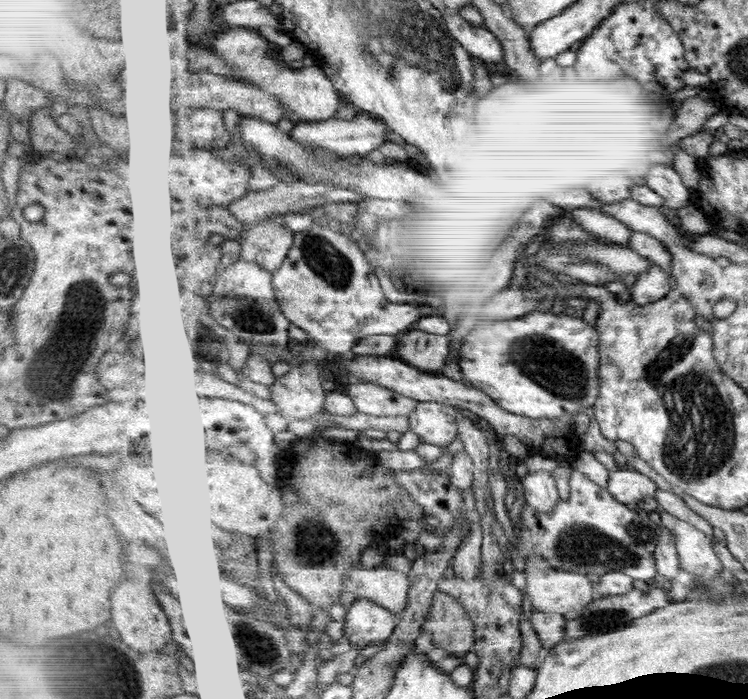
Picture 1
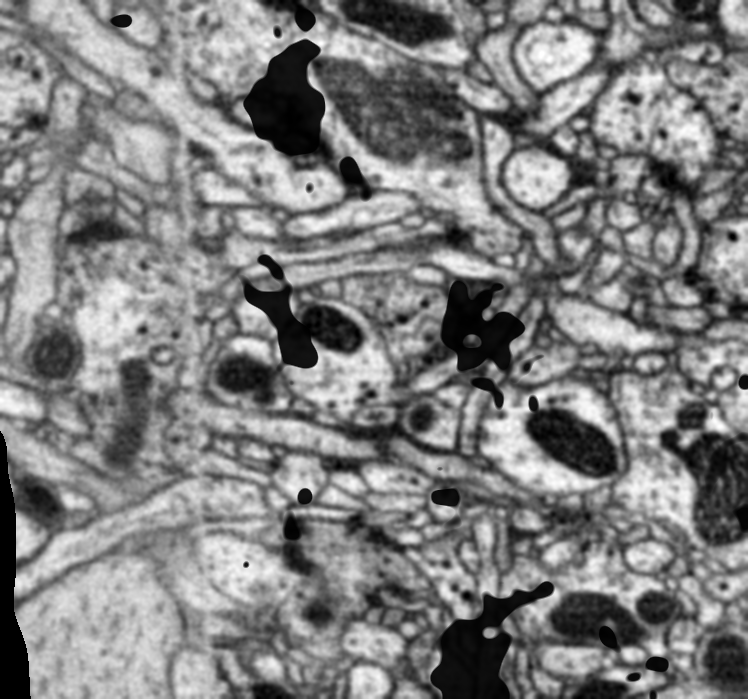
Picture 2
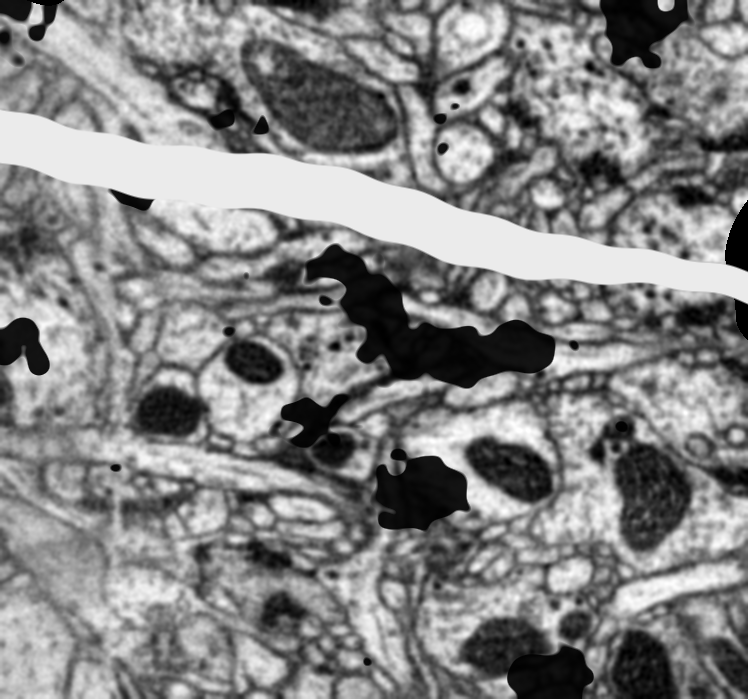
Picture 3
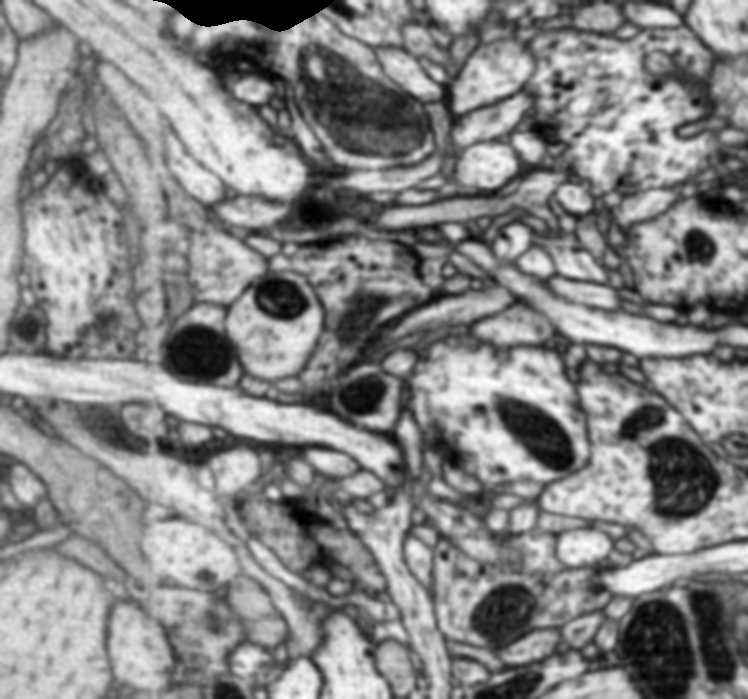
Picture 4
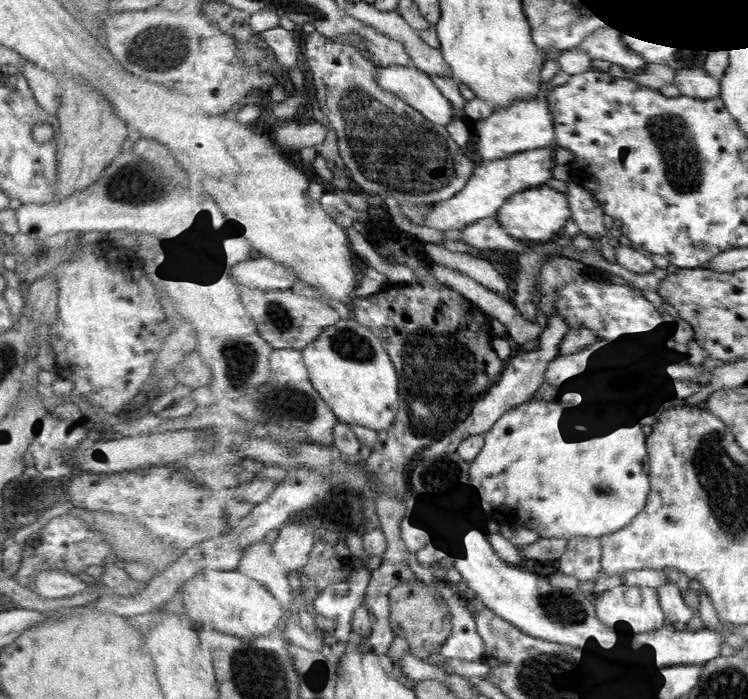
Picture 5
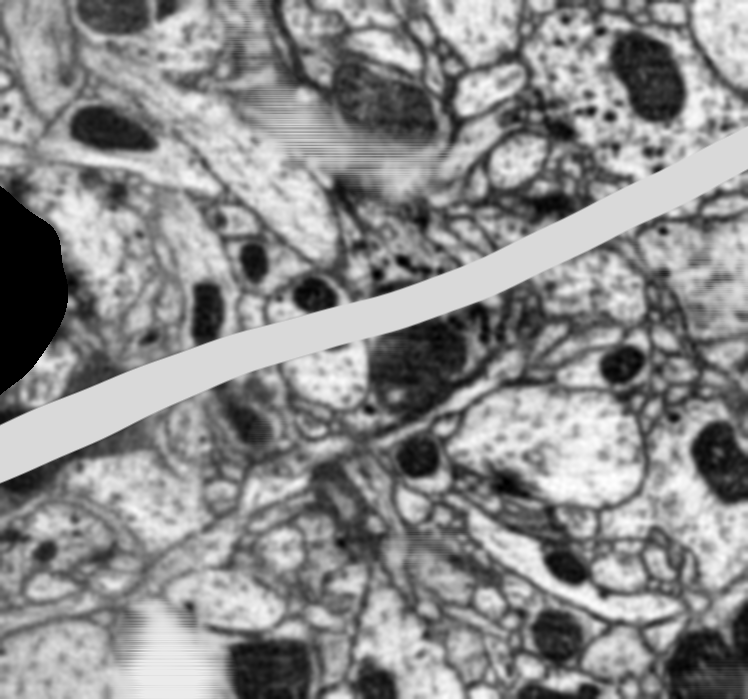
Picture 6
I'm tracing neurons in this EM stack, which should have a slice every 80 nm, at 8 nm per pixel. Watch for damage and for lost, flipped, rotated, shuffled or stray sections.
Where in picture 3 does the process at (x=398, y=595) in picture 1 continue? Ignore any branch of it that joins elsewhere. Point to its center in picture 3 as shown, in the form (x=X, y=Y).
(x=256, y=668)

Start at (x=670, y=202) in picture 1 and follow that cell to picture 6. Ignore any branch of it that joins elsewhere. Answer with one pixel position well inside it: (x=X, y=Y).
(x=723, y=207)

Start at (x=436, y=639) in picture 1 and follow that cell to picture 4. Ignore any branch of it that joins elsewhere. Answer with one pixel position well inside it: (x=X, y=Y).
(x=395, y=662)

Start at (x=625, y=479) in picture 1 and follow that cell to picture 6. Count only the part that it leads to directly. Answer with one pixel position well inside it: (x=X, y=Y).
(x=619, y=574)

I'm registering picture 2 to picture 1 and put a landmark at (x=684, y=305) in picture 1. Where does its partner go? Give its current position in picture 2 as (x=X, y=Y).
(x=684, y=377)

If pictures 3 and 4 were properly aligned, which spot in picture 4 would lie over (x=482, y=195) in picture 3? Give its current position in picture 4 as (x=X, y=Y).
(x=508, y=198)

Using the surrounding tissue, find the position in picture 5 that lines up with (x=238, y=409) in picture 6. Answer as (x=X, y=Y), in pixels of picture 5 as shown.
(x=270, y=418)

